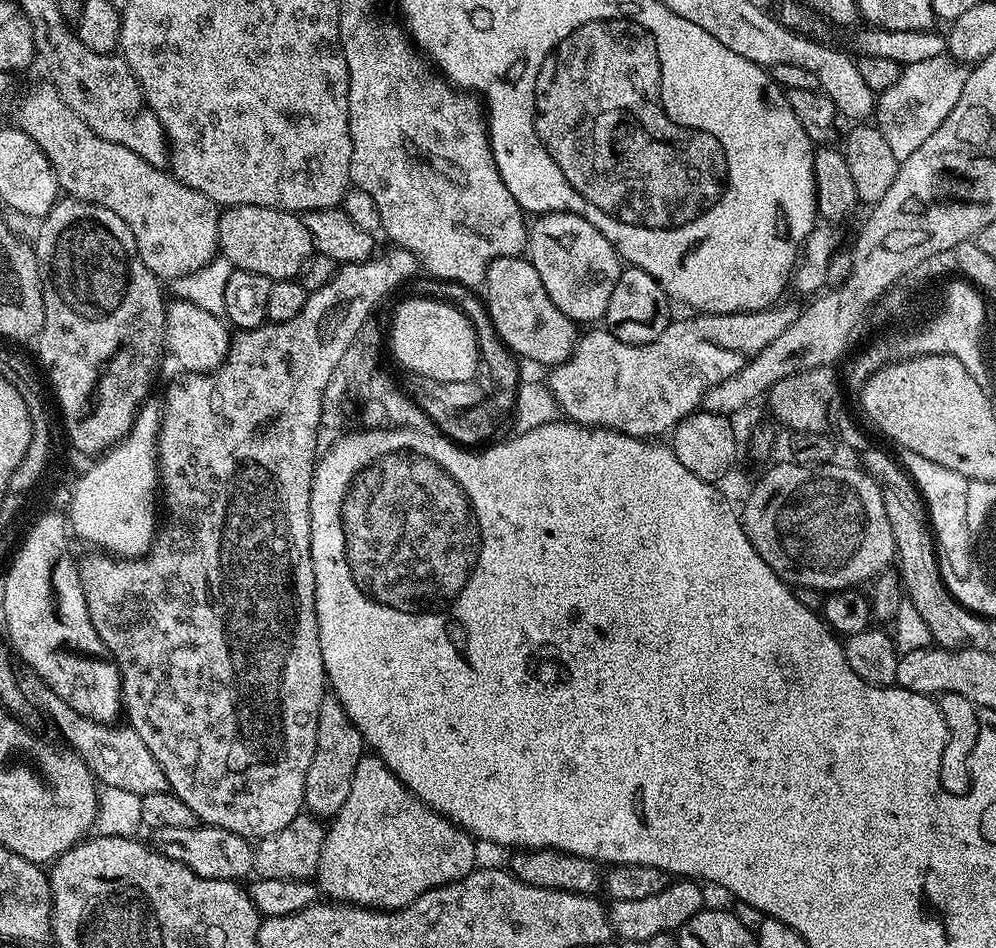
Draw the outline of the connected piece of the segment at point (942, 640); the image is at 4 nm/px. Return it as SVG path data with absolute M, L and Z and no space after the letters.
M891 490L884 492L884 505L886 506L886 518L890 522L890 534L894 534L894 546L896 547L896 560L898 561L898 575L902 585L903 595L918 610L918 615L925 620L926 626L930 626L930 634L933 641L939 647L956 650L965 643L966 632L961 621L953 618L949 611L948 589L945 588L943 579L939 576L931 558L934 538L930 528L918 513L908 505L903 504L901 493Z

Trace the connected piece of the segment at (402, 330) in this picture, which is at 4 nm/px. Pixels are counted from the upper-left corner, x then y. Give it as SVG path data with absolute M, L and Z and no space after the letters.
M404 298L396 308L396 317L392 320L392 352L405 373L425 375L441 382L466 382L473 379L476 367L481 367L480 347L476 344L476 332L471 322L452 304L442 300L421 300Z

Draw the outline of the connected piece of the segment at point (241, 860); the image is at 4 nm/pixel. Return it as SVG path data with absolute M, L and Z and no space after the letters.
M197 826L190 830L176 828L157 828L151 833L151 847L174 862L182 862L194 874L211 880L243 881L247 872L254 868L254 848L247 836L239 836L230 830L211 826Z

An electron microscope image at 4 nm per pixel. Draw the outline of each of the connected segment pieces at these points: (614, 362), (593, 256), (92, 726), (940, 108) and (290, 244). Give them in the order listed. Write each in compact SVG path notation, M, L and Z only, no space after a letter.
M781 303L779 306L764 308L761 312L727 312L726 314L692 314L689 320L673 319L666 326L666 330L662 330L662 334L658 334L658 338L654 338L654 342L646 342L645 344L627 344L618 338L614 338L614 334L609 332L607 327L596 326L579 337L576 341L576 348L570 354L570 358L566 358L566 362L555 365L551 369L552 377L546 380L549 391L557 402L559 411L573 424L583 424L586 428L609 428L615 432L621 432L627 436L638 436L641 438L660 438L663 434L671 433L680 421L684 420L693 412L701 407L700 404L704 400L704 395L711 393L717 386L718 382L726 382L726 378L730 378L734 374L738 374L738 370L742 370L742 366L746 366L746 362L750 362L759 352L766 350L766 346L770 346L770 342L774 342L774 338L778 338L778 334L782 334L784 330L796 321L798 308L792 304Z
M546 212L533 220L536 221L530 224L526 256L534 270L538 270L546 294L550 294L554 306L571 320L581 325L599 321L608 309L614 282L618 282L622 271L616 247L597 228L590 226L586 218L573 212Z
M28 674L28 677L25 675L22 687L29 701L39 711L41 708L56 723L57 730L65 736L63 739L67 747L82 757L88 769L103 787L127 790L140 797L169 791L162 768L133 725L98 723L97 720L78 714L78 710L74 710L65 700L58 698L58 694L54 694L52 687L35 674Z
M945 54L929 61L907 64L901 69L898 82L877 97L874 113L876 126L889 143L894 158L910 158L946 120L961 97L969 69Z
M233 204L225 207L220 214L218 238L220 239L219 255L225 256L232 263L233 269L262 274L274 282L297 279L314 255L310 230L306 230L303 219L295 212L283 212L277 208L263 208L249 204Z

